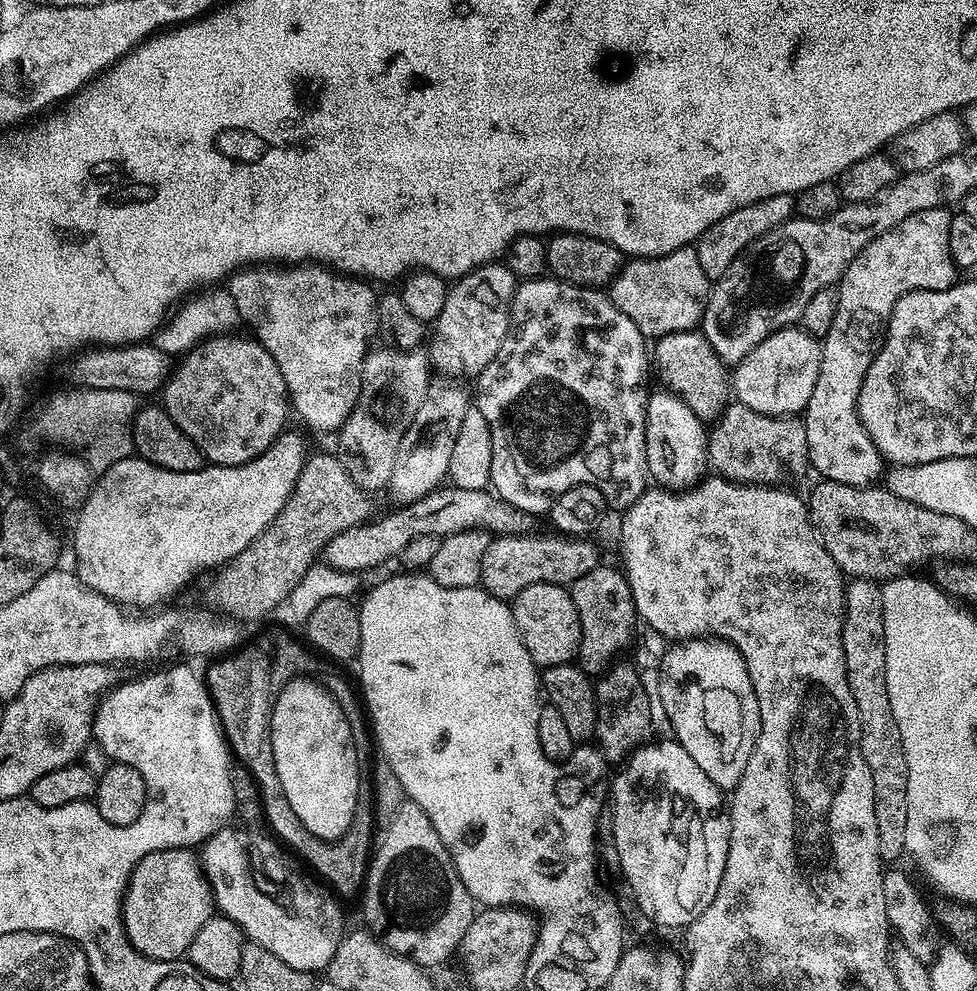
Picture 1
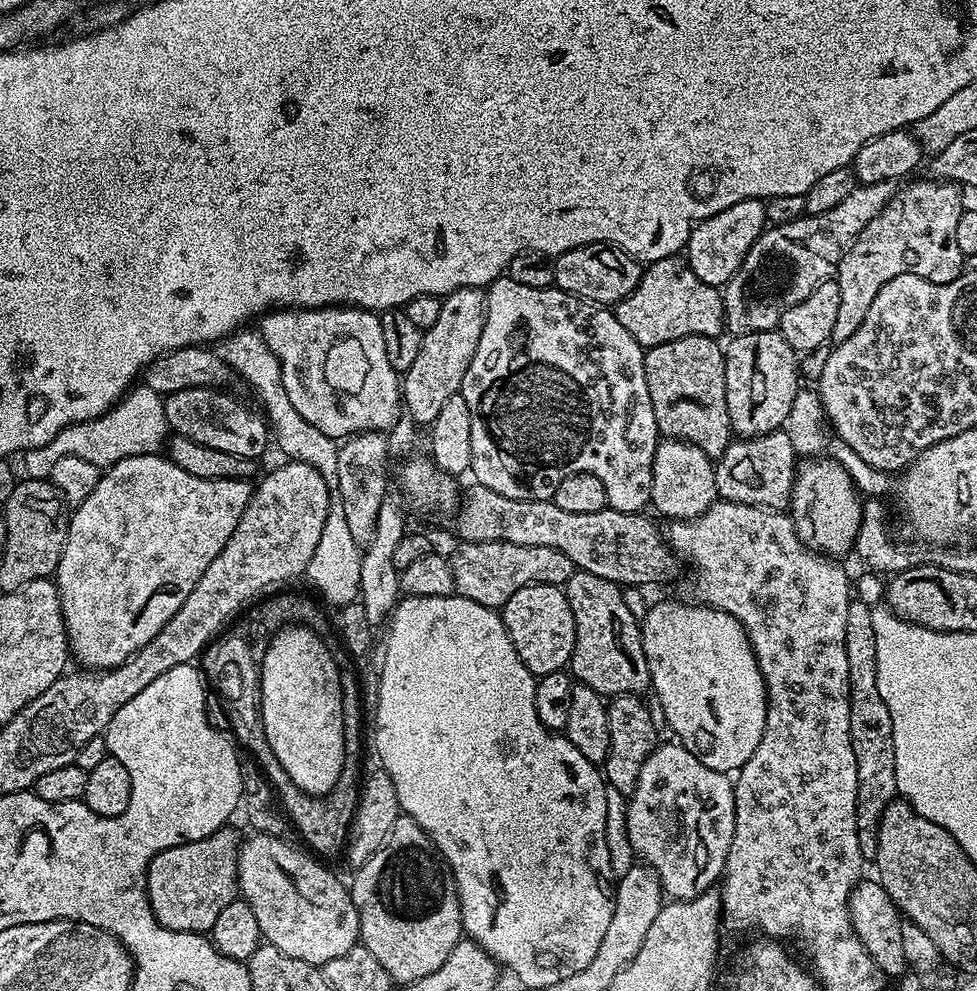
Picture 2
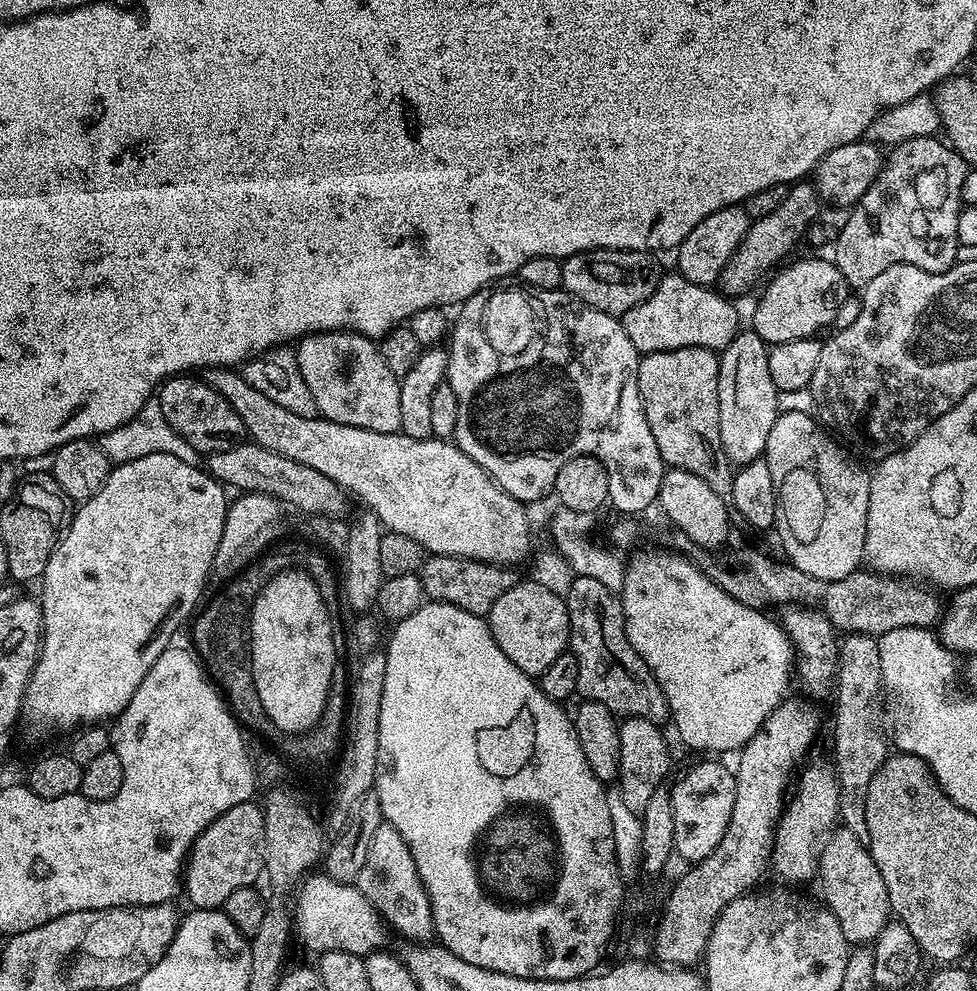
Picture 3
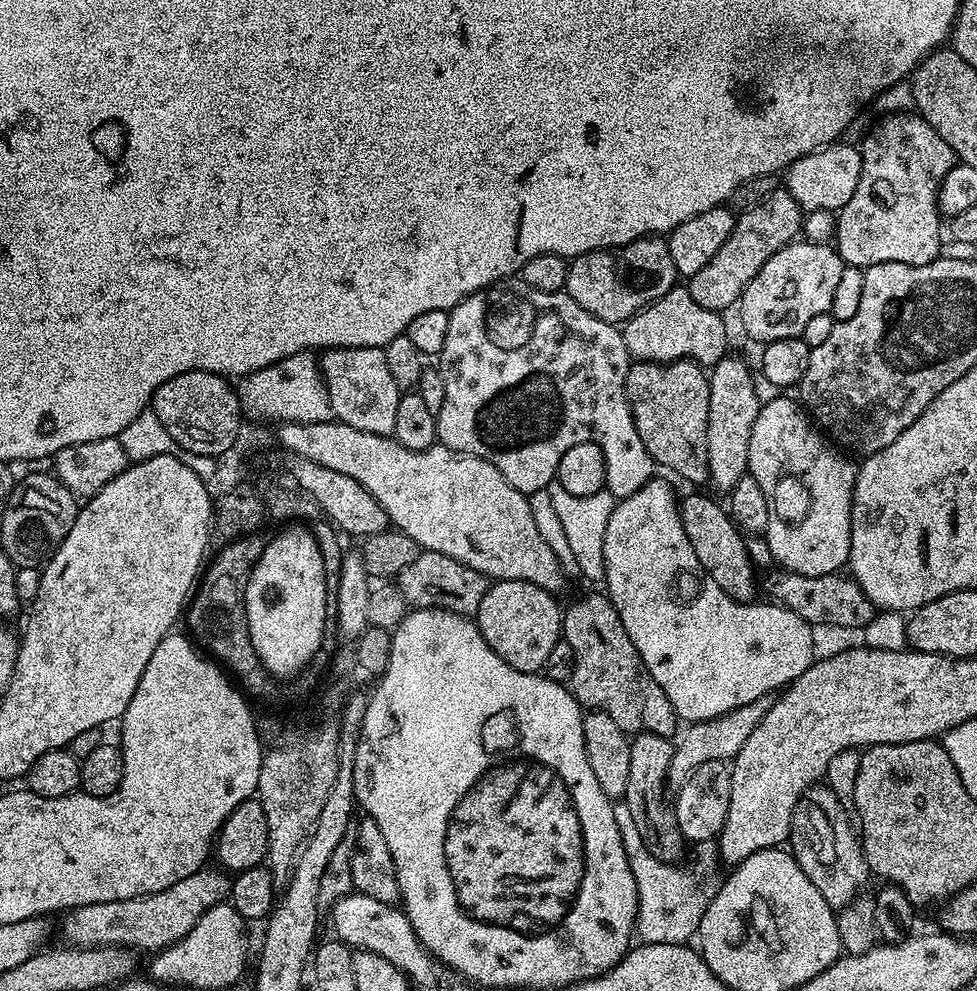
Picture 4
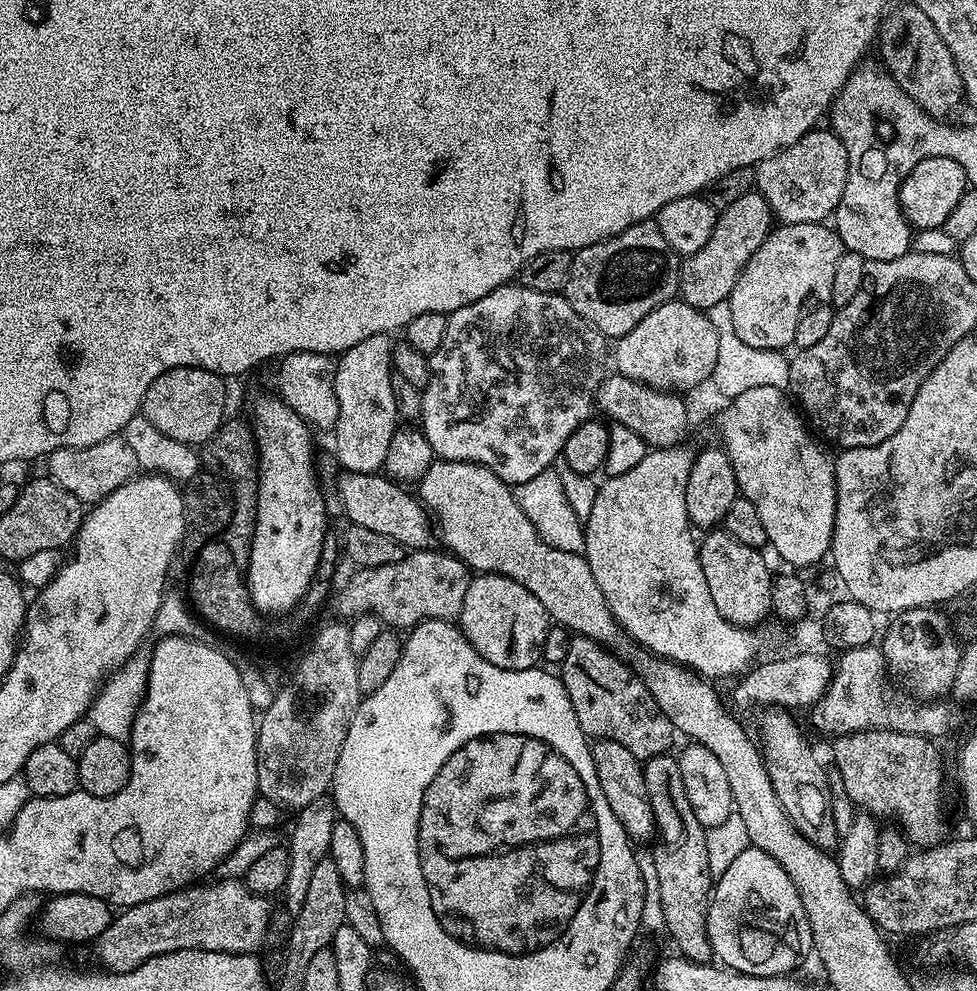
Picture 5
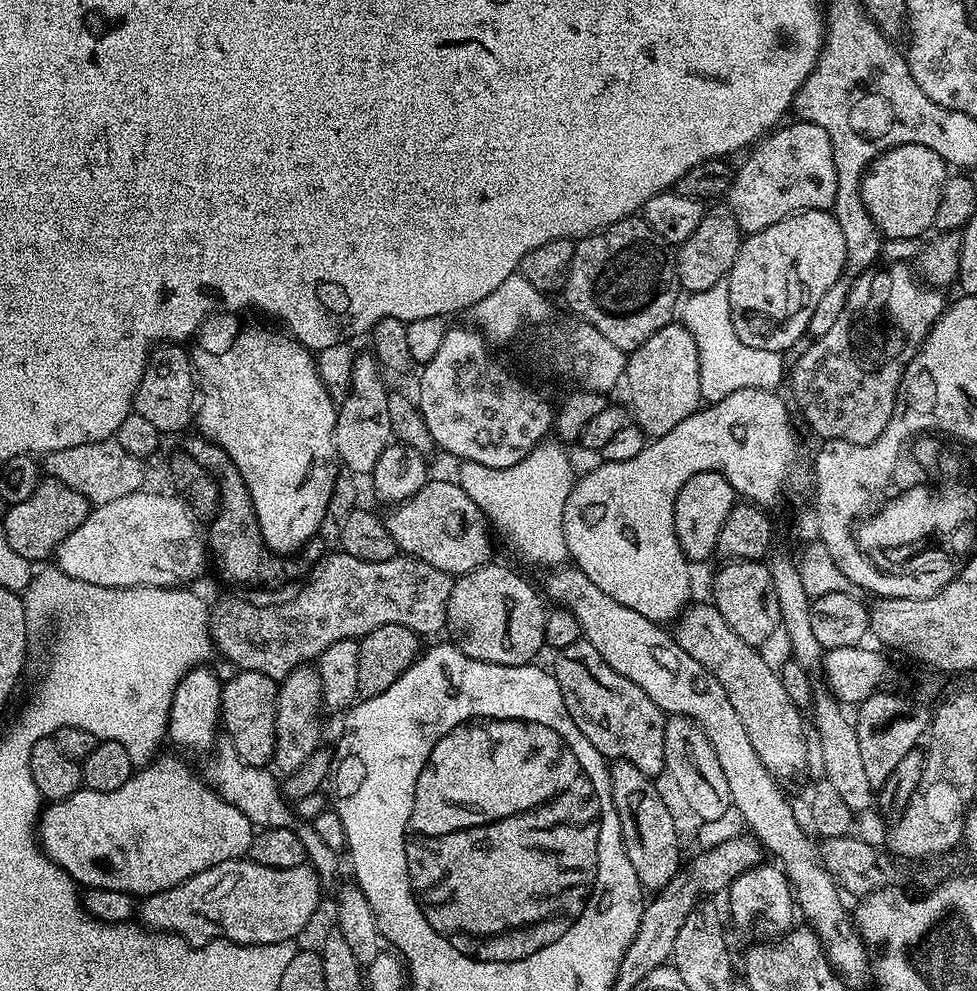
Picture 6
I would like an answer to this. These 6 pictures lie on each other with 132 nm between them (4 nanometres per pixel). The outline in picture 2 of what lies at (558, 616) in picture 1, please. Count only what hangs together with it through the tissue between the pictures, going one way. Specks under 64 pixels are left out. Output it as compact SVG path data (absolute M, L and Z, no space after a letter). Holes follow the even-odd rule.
M527 584L510 597L502 609L504 625L518 650L518 658L539 678L546 674L567 669L574 650L574 614L566 598L563 587L559 584Z

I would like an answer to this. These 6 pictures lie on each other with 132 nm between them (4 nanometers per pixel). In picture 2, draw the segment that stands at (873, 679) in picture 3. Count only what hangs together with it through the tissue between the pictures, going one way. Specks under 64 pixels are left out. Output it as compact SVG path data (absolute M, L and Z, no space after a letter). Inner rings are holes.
M852 598L846 614L846 666L848 683L852 685L850 706L850 734L854 746L854 758L858 762L858 846L865 861L875 861L878 850L878 826L886 806L897 799L896 775L894 774L894 738L890 710L878 694L878 658L874 650L874 626L872 608L865 600Z

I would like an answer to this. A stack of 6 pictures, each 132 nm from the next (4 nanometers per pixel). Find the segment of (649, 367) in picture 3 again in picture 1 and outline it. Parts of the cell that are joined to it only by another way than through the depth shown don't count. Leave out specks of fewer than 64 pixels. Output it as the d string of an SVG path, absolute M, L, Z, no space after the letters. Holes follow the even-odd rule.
M703 331L666 334L659 337L655 344L650 352L654 376L664 383L661 385L667 391L680 398L698 419L715 422L730 403L730 372L718 358L714 346L710 346Z

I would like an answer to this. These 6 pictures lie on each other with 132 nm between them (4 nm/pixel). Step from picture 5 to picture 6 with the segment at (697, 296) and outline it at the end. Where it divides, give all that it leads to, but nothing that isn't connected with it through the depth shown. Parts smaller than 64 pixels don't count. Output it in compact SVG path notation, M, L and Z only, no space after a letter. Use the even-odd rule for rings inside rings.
M724 202L713 203L705 211L702 222L698 222L698 230L675 249L676 273L681 289L688 294L709 290L710 286L725 279L734 266L734 258L738 258L741 239L742 233L732 209Z

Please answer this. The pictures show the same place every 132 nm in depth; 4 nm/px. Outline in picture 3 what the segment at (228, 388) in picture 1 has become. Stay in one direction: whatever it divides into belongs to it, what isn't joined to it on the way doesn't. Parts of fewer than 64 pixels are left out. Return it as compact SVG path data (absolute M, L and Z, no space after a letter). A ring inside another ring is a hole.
M177 374L161 383L158 399L162 414L166 414L166 422L170 422L170 426L174 426L174 430L178 430L178 434L182 434L182 438L201 454L230 450L235 444L245 443L242 418L238 418L238 414L234 414L227 402L203 379L196 377L195 380L194 377L192 374Z

